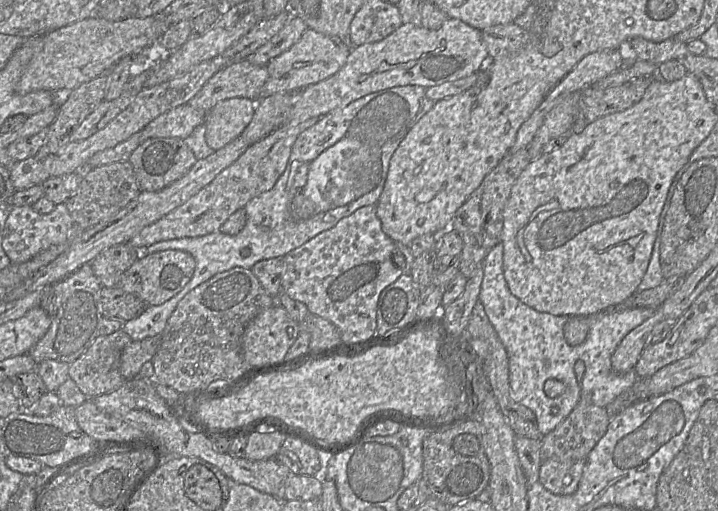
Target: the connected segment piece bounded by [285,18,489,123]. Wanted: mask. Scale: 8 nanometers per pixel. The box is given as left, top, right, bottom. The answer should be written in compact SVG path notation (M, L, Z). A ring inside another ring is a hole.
M448 18L436 30L427 29L422 25L402 23L398 29L380 41L352 47L345 64L329 78L292 93L292 106L285 123L299 123L310 118L320 118L370 93L396 86L418 85L427 88L458 80L477 72L488 60L481 31L459 19Z

